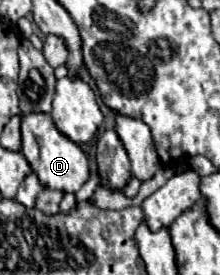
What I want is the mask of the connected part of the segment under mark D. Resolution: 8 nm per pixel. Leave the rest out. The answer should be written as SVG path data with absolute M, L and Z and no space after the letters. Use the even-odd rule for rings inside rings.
M27 114L27 118L23 118L21 122L21 136L23 136L21 152L45 188L75 194L89 180L89 164L85 152L81 150L79 144L71 142L55 128L49 114Z

